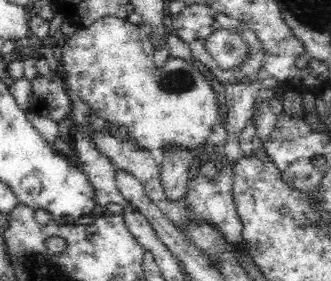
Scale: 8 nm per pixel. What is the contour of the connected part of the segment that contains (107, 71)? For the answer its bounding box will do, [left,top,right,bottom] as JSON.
[62,17,221,152]

